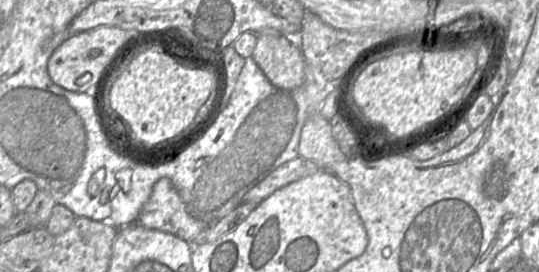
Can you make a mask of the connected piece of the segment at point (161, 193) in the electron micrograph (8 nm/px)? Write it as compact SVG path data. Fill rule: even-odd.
M169 178L159 179L153 186L151 195L143 205L136 223L148 229L155 229L176 235L195 246L195 240L201 237L209 224L193 218L187 211L183 200Z

